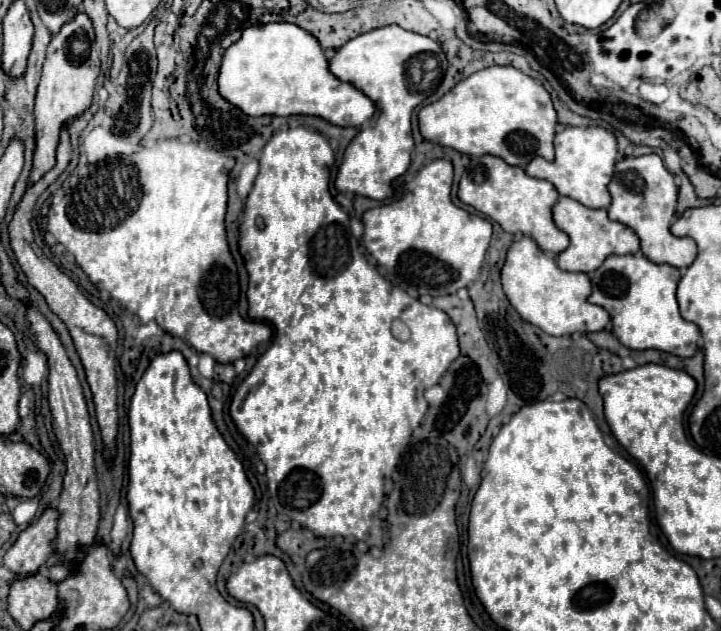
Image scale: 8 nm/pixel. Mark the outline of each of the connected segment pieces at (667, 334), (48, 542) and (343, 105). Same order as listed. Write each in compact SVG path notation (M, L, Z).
M642 253L634 255L610 255L600 269L590 273L592 295L590 303L604 307L614 325L614 335L628 349L658 349L678 357L692 357L698 351L700 329L684 321L678 311L676 285L680 271L672 265L658 265L646 259Z
M46 509L42 517L32 521L28 529L20 533L16 543L4 555L4 567L14 577L30 577L44 569L46 559L52 553L52 541L56 537L56 509Z
M260 23L244 29L240 41L228 47L220 67L220 95L246 115L318 115L340 127L366 123L376 105L352 83L336 79L328 69L324 49L312 33L292 23Z

